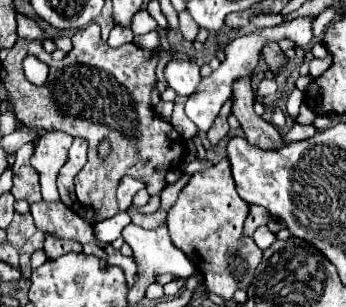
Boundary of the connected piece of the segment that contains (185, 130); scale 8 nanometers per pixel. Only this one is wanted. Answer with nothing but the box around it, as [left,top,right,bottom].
[170,102,198,140]

